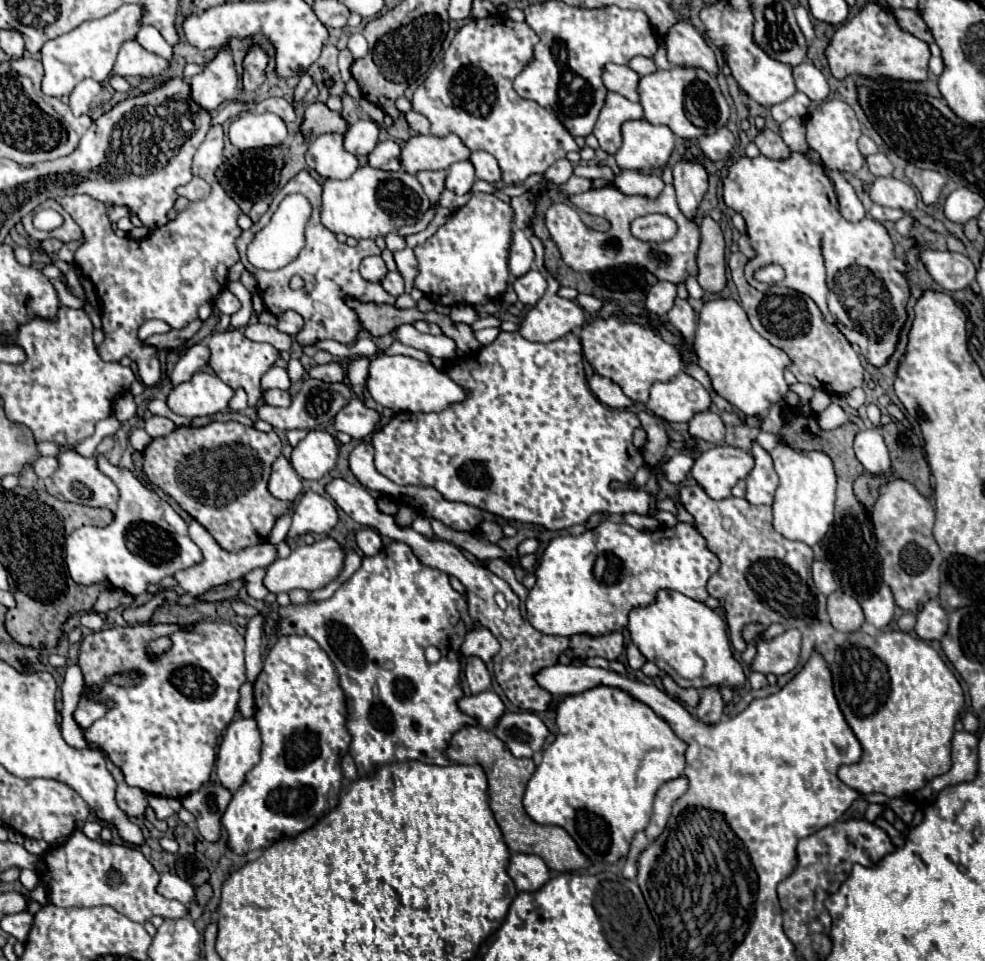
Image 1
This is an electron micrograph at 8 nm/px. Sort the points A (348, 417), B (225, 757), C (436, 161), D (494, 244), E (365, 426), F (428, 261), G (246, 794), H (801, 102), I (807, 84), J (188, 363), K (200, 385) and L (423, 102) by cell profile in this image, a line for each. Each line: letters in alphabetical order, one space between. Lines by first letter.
A E
B
C
D F
G
H
I
J
K
L

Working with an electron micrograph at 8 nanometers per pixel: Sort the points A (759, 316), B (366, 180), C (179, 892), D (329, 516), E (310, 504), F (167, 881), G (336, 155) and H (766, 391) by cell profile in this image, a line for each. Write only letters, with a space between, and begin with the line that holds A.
A
B
C F
D E
G
H

